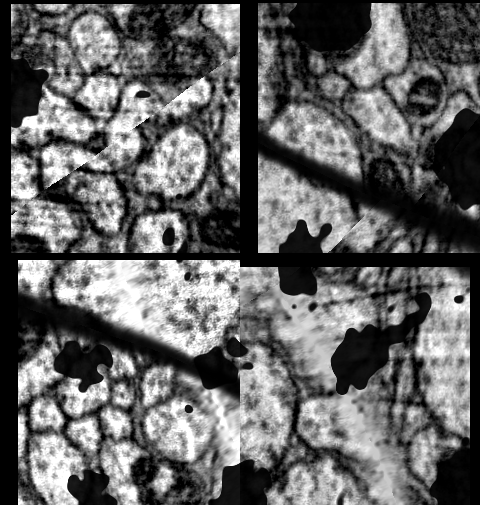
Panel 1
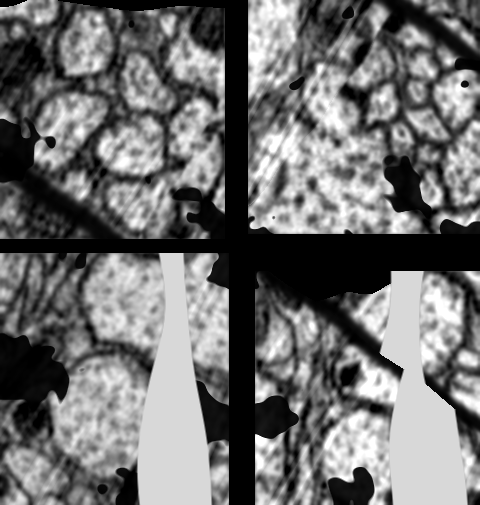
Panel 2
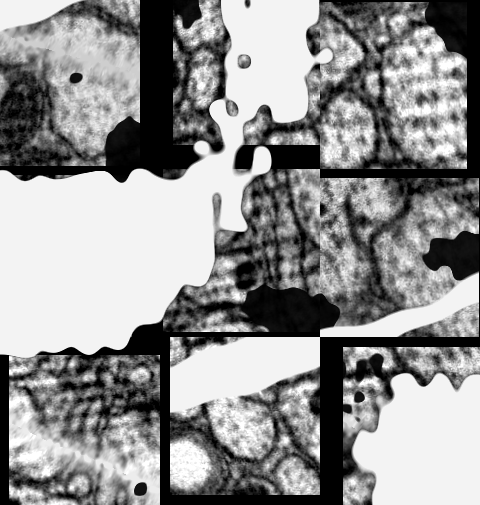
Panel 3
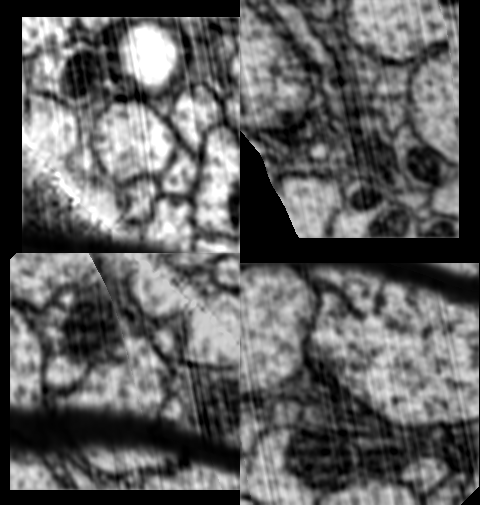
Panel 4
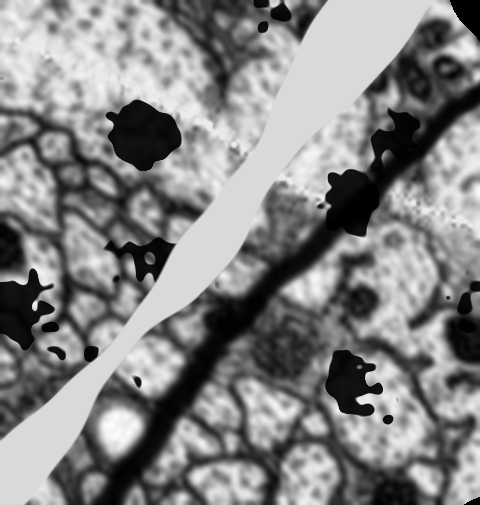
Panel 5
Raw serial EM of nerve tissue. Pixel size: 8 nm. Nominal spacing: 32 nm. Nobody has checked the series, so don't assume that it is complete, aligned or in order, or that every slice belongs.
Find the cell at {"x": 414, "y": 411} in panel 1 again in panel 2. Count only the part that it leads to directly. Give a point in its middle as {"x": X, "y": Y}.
{"x": 283, "y": 372}

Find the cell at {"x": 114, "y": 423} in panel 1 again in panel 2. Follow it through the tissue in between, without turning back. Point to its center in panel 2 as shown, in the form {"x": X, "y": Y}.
{"x": 423, "y": 64}

